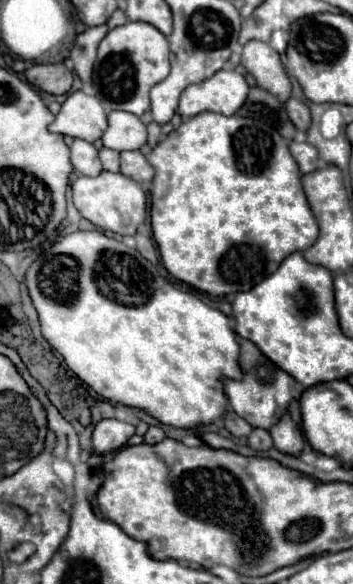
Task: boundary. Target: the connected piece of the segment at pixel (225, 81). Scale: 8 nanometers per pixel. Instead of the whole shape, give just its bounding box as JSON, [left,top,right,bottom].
[178,68,248,118]

